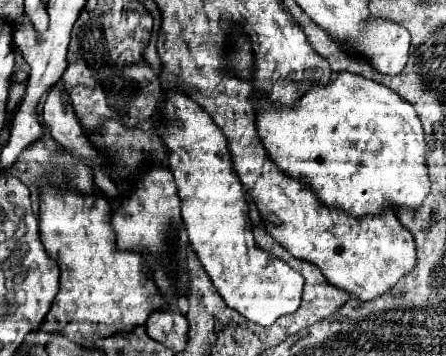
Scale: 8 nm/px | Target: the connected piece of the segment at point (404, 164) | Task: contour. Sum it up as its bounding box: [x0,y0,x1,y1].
[258,72,430,218]

